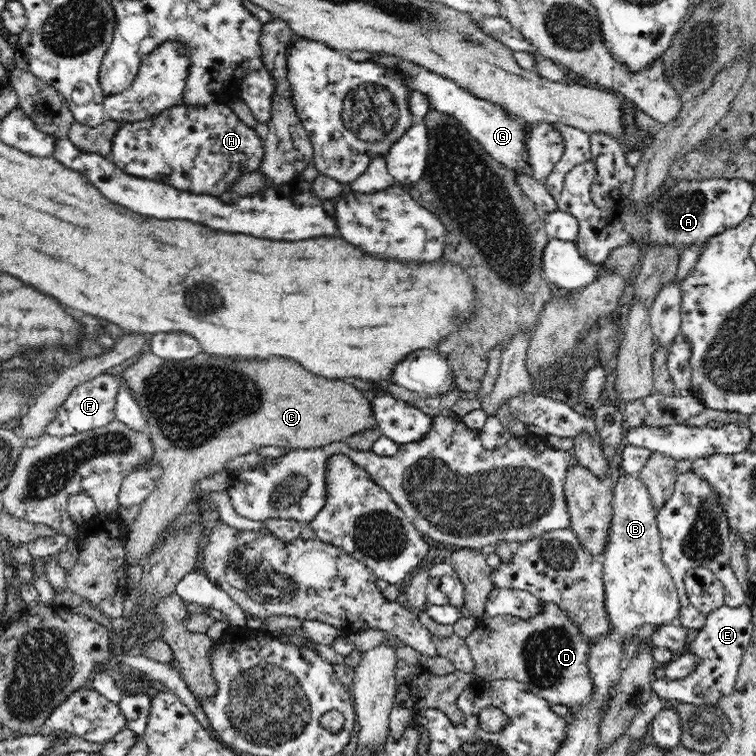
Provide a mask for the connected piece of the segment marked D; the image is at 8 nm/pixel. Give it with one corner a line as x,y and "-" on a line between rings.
550,603
530,619
519,619
515,616
500,615
477,621
477,627
465,638
472,660
474,661
474,679
493,681
514,679
524,683
530,692
547,700
551,705
562,704
569,709
588,704
593,699
594,685
587,665
588,641
570,621
566,611

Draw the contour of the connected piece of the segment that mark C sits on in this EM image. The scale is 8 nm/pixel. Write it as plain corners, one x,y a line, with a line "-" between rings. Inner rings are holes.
145,350
135,363
119,377
130,387
147,422
147,433
154,445
152,458
163,470
154,490
141,502
138,518
126,529
125,562
142,565
158,547
167,527
186,506
198,500
196,486
200,480
226,469
226,464
243,454
254,453
264,446
287,449
311,449
347,439
353,434
377,427
368,393
358,391
346,380
328,380
304,370
298,362
280,356
266,360
234,360
200,351
189,359
174,360

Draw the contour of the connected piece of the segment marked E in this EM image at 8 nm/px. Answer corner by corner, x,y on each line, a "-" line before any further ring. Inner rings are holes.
749,603
738,608
721,606
711,610
704,626
692,642
688,642
686,653
696,657
696,668
685,679
664,680
656,679
651,689
665,700
667,706
677,704
710,704
716,705
722,698
734,692
736,675
739,671
742,657
753,635
753,614

